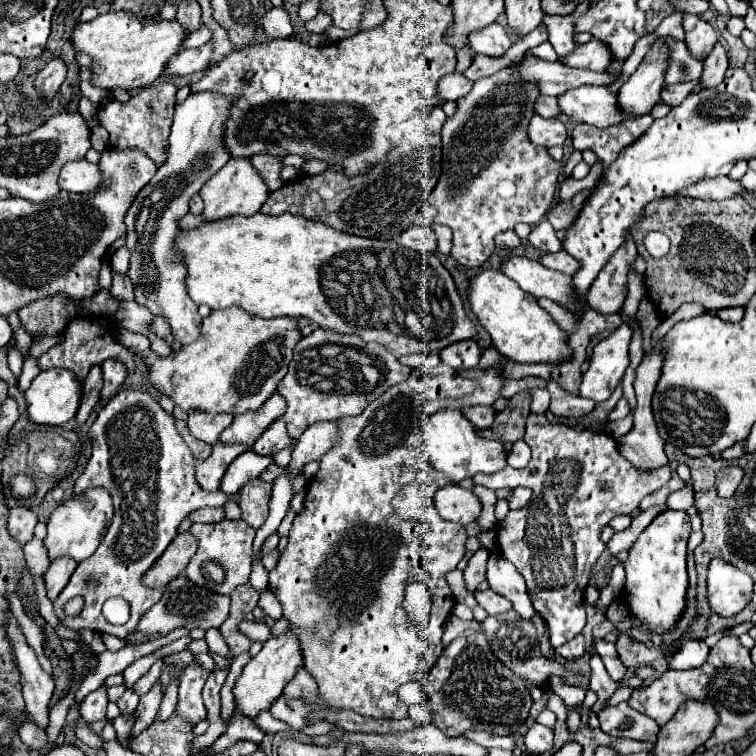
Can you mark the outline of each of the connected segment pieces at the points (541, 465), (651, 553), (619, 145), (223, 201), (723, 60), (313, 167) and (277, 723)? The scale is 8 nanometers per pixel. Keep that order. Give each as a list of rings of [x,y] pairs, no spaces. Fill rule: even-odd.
[[[529,414],[527,432],[523,440],[531,448],[531,460],[527,468],[515,470],[511,466],[505,466],[501,472],[495,474],[477,474],[473,476],[473,482],[493,490],[517,488],[517,486],[533,490],[533,496],[523,510],[509,512],[507,518],[497,524],[497,540],[499,540],[501,558],[509,560],[523,574],[533,606],[549,626],[551,644],[553,648],[559,648],[565,642],[573,640],[577,634],[581,634],[585,626],[583,592],[589,582],[593,564],[605,550],[605,544],[599,538],[601,530],[609,524],[611,518],[619,514],[631,514],[647,494],[667,484],[667,480],[671,478],[671,468],[661,466],[657,470],[637,470],[629,460],[625,460],[619,454],[617,442],[611,436],[591,430],[577,432],[571,430],[569,426],[549,422],[545,414]],[[603,484],[607,484],[609,488],[603,490],[601,488]]]
[[[667,510],[657,516],[629,550],[625,566],[625,594],[619,600],[627,606],[629,616],[637,620],[637,630],[665,634],[675,630],[677,620],[687,608],[687,540],[691,536],[689,516],[679,510]]]
[[[645,114],[635,120],[627,120],[619,126],[607,128],[607,130],[597,130],[589,124],[579,124],[573,130],[573,148],[575,150],[593,150],[597,160],[603,164],[603,170],[611,166],[611,162],[619,156],[623,148],[633,144],[639,136],[645,134],[645,130],[653,124],[653,116]]]
[[[229,160],[201,188],[199,194],[205,202],[203,220],[223,220],[235,214],[257,214],[269,196],[269,192],[265,192],[265,184],[261,184],[261,178],[257,176],[257,172],[253,172],[253,166],[249,160]]]
[[[715,44],[713,52],[709,54],[709,60],[705,60],[705,64],[703,64],[701,86],[703,88],[715,88],[717,84],[721,84],[727,68],[729,68],[727,54],[725,54],[725,50],[723,50],[721,44]]]
[[[305,160],[305,164],[303,164],[301,172],[303,172],[303,174],[313,176],[313,174],[323,174],[327,168],[329,168],[329,164],[327,164],[327,162],[321,162],[321,160]]]
[[[261,712],[255,720],[253,720],[257,726],[261,726],[267,734],[277,734],[277,732],[291,732],[291,728],[285,724],[285,722],[281,722],[281,720],[277,720],[277,718],[273,718],[269,712]]]

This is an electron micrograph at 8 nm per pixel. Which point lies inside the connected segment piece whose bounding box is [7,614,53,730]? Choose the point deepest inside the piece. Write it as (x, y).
(37, 687)

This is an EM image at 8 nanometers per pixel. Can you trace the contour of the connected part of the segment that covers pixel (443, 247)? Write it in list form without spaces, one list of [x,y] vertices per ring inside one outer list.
[[[433,226],[433,232],[437,234],[437,242],[439,242],[439,252],[441,254],[449,254],[451,252],[451,232],[445,226]]]

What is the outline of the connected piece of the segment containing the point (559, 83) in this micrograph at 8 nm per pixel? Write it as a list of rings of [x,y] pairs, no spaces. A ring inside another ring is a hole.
[[[537,58],[523,60],[519,64],[519,72],[523,80],[533,80],[539,86],[541,94],[561,96],[567,90],[593,84],[593,86],[611,86],[619,80],[619,72],[591,72],[569,68],[561,62],[545,62]]]

